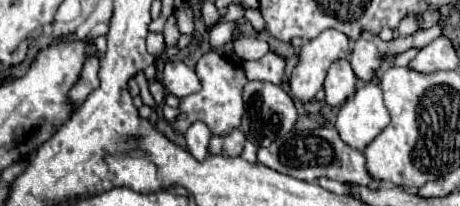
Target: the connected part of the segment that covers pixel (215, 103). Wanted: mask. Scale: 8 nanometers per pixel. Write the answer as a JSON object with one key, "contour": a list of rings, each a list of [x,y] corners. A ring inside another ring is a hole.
{"contour":[[[207,52],[197,60],[197,76],[201,80],[201,90],[181,98],[179,102],[179,116],[171,122],[171,128],[177,134],[185,134],[185,130],[193,122],[203,122],[211,130],[211,134],[229,134],[241,124],[241,116],[245,112],[243,106],[243,86],[247,84],[247,78],[243,74],[243,68],[237,66],[233,60],[219,56],[217,52]]]}

